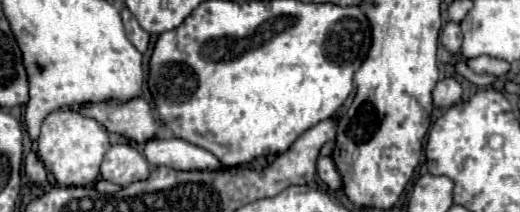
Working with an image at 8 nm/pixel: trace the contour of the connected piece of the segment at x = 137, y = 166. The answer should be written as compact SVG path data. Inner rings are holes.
M114 144L100 166L100 176L112 184L128 186L140 178L148 178L146 158L130 144Z

